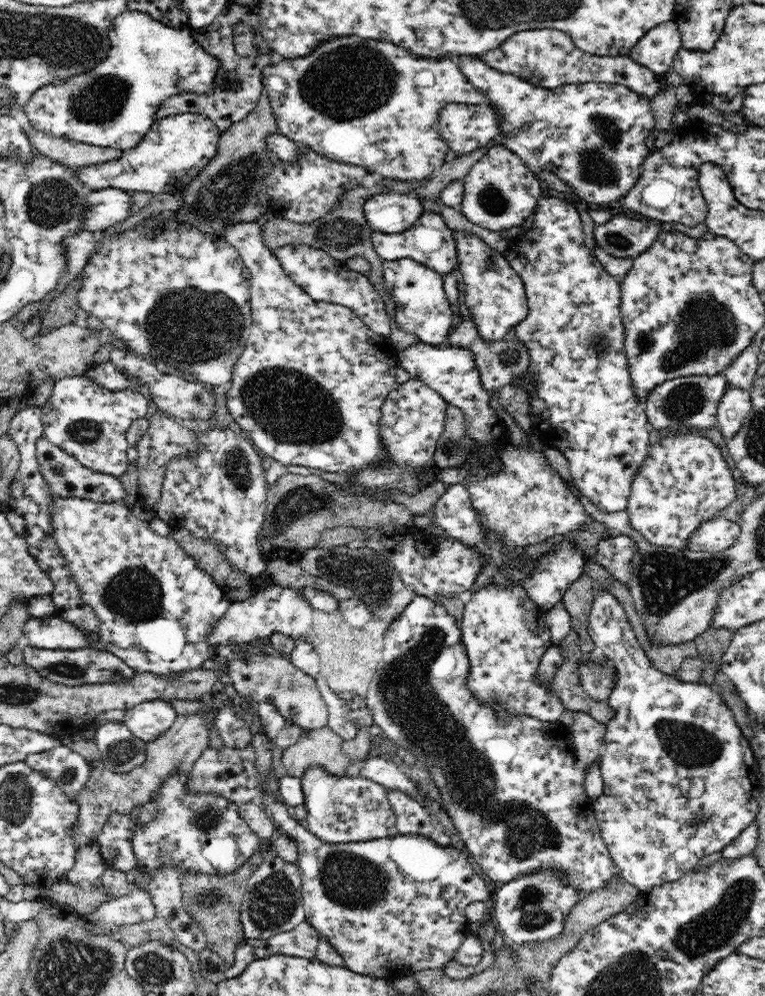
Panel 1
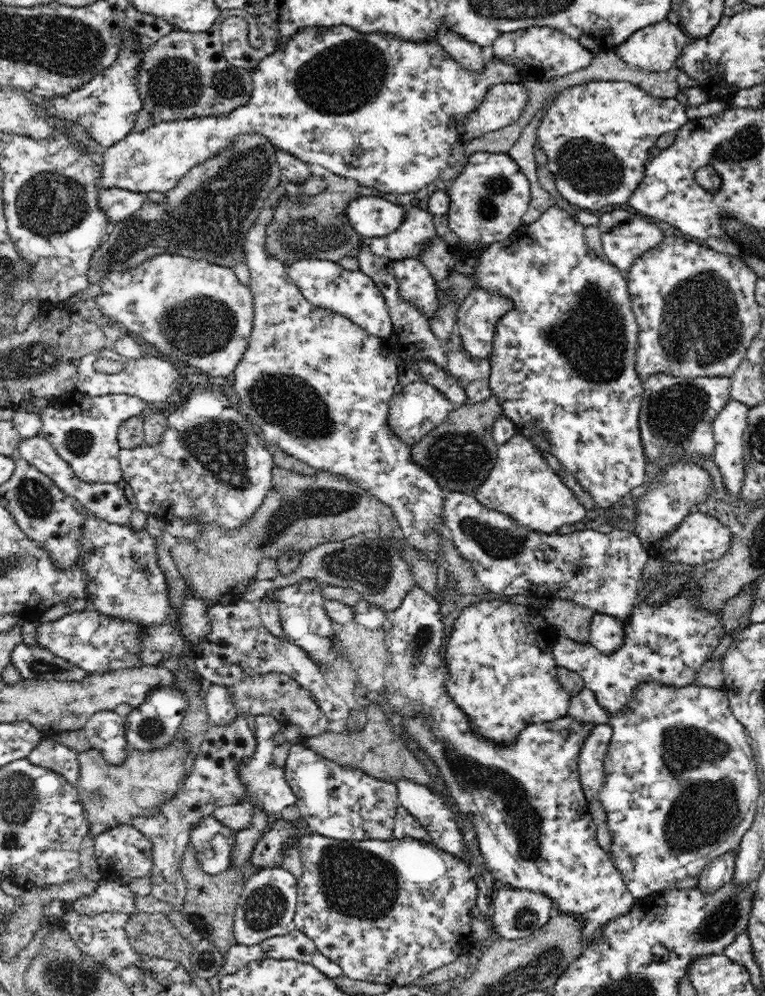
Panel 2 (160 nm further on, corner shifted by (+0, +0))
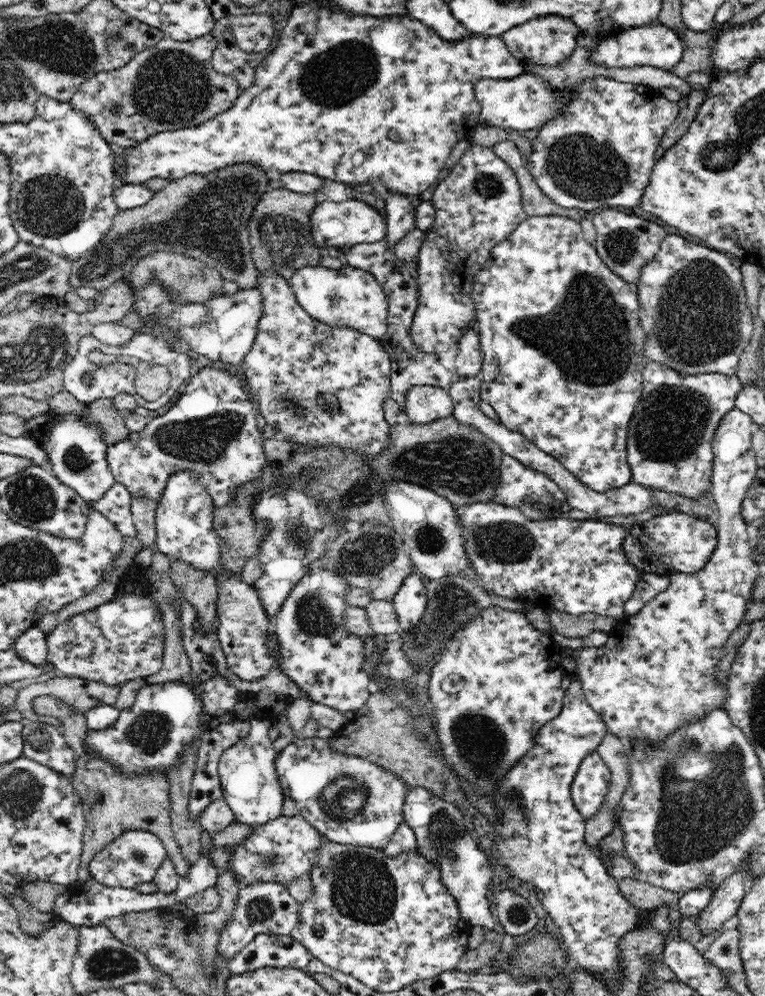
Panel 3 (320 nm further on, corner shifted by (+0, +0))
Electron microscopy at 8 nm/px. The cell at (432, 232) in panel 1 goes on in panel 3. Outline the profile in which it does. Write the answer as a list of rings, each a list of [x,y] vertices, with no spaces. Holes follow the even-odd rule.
[[[388,191],[385,199],[385,220],[387,221],[386,239],[388,247],[394,248],[399,240],[415,228],[415,208],[412,207],[408,195]]]

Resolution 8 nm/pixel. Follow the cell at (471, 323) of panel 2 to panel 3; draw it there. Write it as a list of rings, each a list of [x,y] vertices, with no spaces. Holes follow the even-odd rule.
[[[474,318],[474,322],[464,330],[462,338],[457,342],[460,352],[455,359],[455,365],[460,376],[476,377],[481,372],[484,355],[479,341],[479,333],[473,327],[476,321],[477,318]]]

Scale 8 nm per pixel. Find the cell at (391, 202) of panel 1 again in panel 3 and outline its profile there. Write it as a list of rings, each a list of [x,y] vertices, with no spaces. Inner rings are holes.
[[[348,199],[343,202],[320,201],[310,215],[310,230],[312,240],[319,248],[330,250],[334,248],[347,248],[355,244],[372,244],[382,240],[387,233],[387,221],[385,215],[380,215],[371,205]]]

